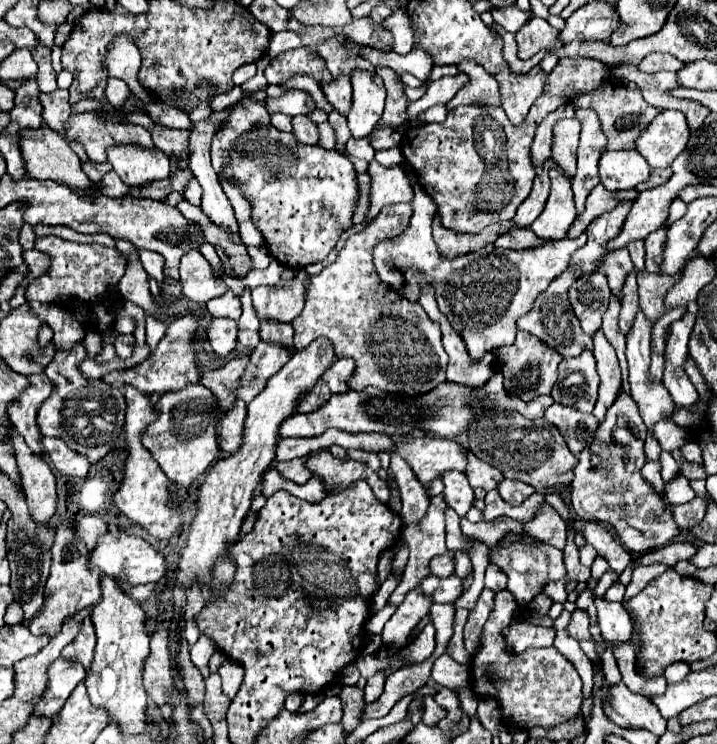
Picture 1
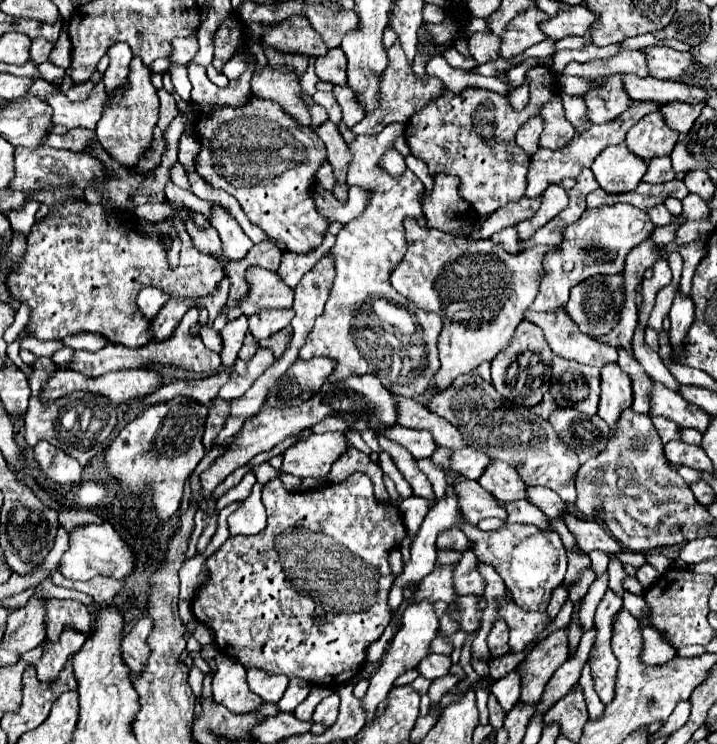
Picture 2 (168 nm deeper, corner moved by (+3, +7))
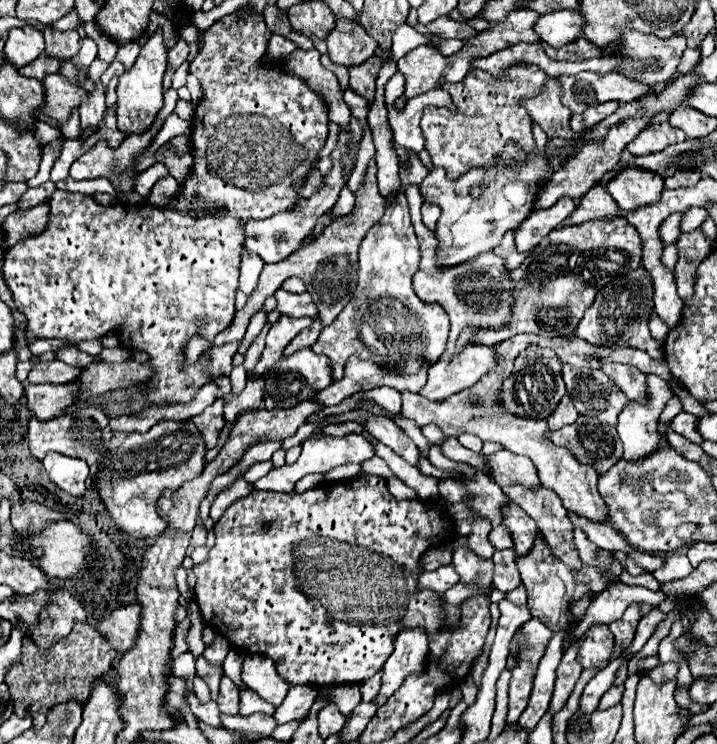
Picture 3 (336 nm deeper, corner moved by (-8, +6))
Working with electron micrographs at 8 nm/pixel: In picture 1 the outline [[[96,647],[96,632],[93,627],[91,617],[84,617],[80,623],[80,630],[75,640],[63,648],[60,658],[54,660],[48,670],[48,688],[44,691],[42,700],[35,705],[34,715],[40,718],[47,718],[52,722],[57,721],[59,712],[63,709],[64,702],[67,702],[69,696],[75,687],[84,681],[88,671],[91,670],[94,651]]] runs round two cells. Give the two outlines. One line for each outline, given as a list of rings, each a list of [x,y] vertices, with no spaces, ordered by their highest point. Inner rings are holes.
[[[84,617],[75,640],[63,648],[60,657],[69,663],[78,663],[86,671],[91,670],[96,647],[96,632],[91,617]]]
[[[63,657],[54,660],[48,670],[48,688],[42,700],[35,705],[33,714],[49,719],[51,723],[57,721],[64,702],[67,702],[75,687],[84,681],[87,673],[83,666],[69,663]]]

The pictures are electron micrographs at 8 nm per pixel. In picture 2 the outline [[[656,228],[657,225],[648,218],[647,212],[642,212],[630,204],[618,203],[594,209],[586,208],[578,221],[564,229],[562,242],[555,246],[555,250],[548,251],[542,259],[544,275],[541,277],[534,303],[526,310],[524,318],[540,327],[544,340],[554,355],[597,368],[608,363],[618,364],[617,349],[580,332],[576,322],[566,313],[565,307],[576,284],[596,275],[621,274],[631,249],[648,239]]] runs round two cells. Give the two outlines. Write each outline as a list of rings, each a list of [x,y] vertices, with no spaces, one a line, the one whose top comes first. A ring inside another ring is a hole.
[[[630,204],[586,208],[578,221],[564,229],[562,242],[555,246],[555,250],[544,255],[541,263],[544,275],[529,310],[540,313],[558,312],[568,304],[569,295],[576,284],[596,275],[621,274],[631,249],[648,239],[656,228],[657,225],[648,218],[647,212]]]
[[[565,308],[558,312],[540,313],[532,310],[526,310],[525,320],[535,323],[543,331],[544,340],[550,346],[554,355],[558,355],[562,359],[576,361],[583,365],[601,368],[605,364],[618,364],[619,354],[617,349],[606,344],[602,344],[597,339],[593,339],[588,335],[584,335],[577,329],[576,322],[572,321],[570,315],[566,313]]]

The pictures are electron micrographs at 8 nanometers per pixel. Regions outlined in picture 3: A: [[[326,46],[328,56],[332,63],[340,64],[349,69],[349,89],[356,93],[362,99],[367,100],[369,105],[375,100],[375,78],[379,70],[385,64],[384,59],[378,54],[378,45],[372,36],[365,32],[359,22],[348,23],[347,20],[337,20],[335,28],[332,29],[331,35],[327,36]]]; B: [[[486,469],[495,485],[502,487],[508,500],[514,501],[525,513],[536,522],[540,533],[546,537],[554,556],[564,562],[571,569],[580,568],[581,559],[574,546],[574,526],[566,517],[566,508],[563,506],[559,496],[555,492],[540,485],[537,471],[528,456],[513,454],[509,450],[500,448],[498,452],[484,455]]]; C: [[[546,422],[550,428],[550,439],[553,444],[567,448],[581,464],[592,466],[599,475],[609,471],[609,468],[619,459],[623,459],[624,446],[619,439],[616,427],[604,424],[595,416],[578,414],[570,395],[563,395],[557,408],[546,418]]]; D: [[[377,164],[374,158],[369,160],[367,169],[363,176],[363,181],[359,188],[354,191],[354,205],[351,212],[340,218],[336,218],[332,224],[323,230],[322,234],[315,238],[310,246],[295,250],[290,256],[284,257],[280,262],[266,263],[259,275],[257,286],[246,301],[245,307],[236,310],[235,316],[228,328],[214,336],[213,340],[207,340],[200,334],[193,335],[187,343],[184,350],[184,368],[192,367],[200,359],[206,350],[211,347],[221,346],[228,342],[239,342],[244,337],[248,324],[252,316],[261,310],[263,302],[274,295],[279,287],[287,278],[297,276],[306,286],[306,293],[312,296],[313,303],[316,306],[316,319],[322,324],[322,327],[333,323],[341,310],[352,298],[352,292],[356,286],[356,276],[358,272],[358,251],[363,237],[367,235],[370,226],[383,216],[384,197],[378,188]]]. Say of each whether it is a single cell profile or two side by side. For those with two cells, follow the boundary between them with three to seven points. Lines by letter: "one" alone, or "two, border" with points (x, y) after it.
A: two, border (377, 54), (373, 54), (357, 66), (348, 68)
B: two, border (539, 485), (528, 486), (520, 483), (510, 483), (502, 487)
C: two, border (579, 416), (570, 423), (550, 431)
D: one

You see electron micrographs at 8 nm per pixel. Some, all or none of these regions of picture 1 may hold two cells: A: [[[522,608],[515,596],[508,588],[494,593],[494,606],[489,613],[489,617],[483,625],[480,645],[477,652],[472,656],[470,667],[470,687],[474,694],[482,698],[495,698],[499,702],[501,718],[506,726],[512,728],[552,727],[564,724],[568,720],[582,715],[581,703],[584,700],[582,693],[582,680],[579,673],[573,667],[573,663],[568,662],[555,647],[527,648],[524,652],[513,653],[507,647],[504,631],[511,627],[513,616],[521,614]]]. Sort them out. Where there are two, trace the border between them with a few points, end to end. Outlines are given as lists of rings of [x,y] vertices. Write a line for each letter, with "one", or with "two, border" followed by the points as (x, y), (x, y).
A: one

